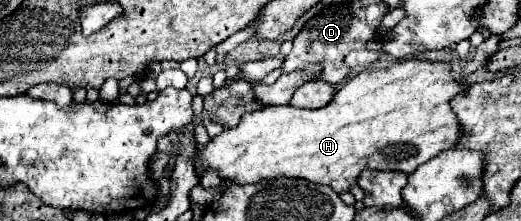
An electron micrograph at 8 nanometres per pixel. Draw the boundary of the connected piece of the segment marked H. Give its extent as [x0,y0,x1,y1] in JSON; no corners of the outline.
[200,58,468,194]

